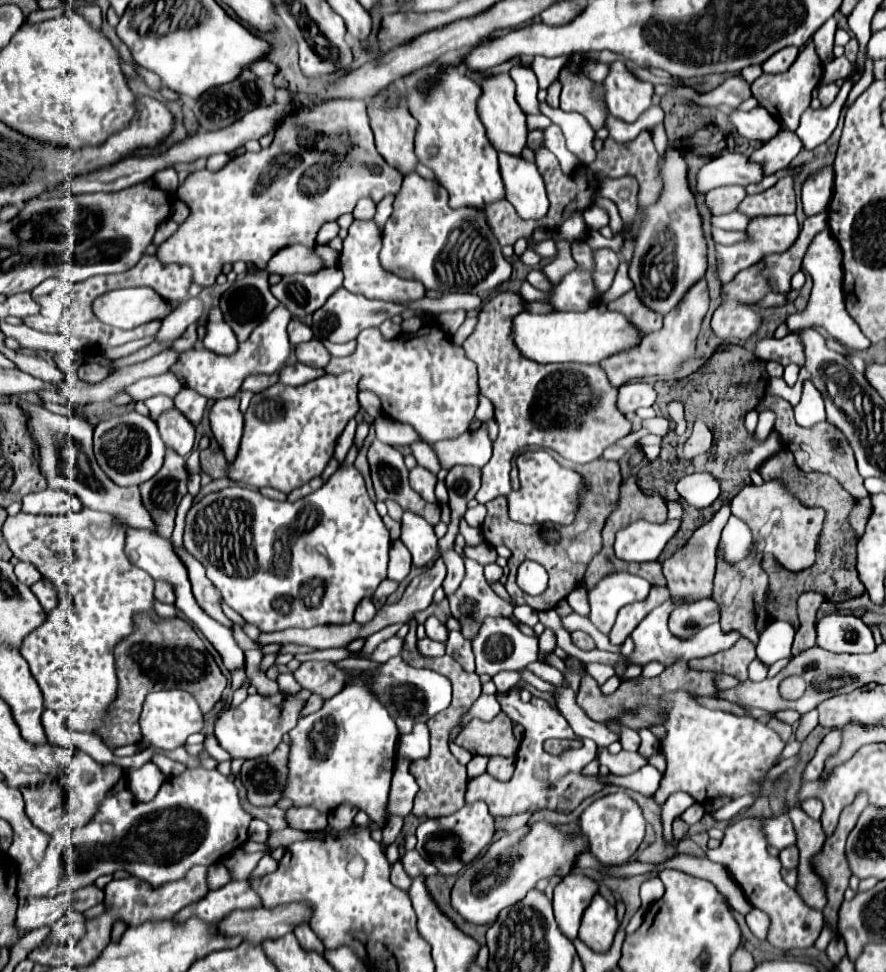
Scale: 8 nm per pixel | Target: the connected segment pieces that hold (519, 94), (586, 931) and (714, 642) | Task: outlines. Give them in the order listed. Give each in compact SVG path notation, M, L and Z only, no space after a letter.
M519 64L519 66L513 66L509 70L513 82L517 84L517 92L515 92L515 98L517 98L517 104L521 106L521 110L525 114L539 114L539 100L537 100L537 78L533 74L533 70L525 64Z
M597 894L589 908L583 912L579 940L585 942L593 952L607 952L613 944L613 936L619 928L615 908Z
M669 598L665 604L661 604L659 608L655 608L651 612L651 616L647 616L637 628L635 632L631 634L633 638L633 644L635 644L635 650L633 654L627 656L627 664L639 664L639 666L645 666L649 662L661 662L665 668L673 666L677 660L693 660L693 658L703 658L709 656L709 654L716 654L721 650L730 648L739 640L739 632L725 633L721 630L719 622L709 625L700 630L700 634L694 634L688 639L677 638L669 632L668 618L669 612L677 606L677 598Z

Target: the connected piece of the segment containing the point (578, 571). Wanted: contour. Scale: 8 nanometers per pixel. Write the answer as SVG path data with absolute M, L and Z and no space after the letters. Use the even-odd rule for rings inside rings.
M597 458L589 464L577 466L577 474L581 474L585 478L585 490L583 490L583 498L581 498L581 508L579 508L577 518L571 526L557 526L557 524L523 526L519 522L513 522L509 518L508 503L505 496L499 496L499 498L485 504L487 506L487 518L481 524L481 534L483 534L485 542L491 546L503 544L513 552L509 558L509 564L507 564L509 576L507 576L505 588L507 588L509 596L515 600L515 604L527 604L533 610L551 610L559 600L569 596L569 592L573 592L581 584L583 574L585 574L591 558L601 550L603 524L619 500L619 486L621 486L619 464ZM525 560L539 562L541 566L545 566L545 570L549 574L549 586L539 596L529 596L523 590L519 590L515 584L515 570Z

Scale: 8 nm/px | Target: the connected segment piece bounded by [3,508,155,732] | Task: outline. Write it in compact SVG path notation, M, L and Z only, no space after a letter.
M83 508L81 512L69 512L65 516L33 516L20 511L17 516L9 516L3 524L3 534L11 552L19 560L31 562L59 592L59 604L47 612L41 628L25 636L19 652L27 660L31 674L43 692L45 708L59 712L65 720L69 720L73 730L85 732L95 732L103 726L105 712L117 696L113 660L115 644L133 632L131 616L141 610L153 610L155 600L153 578L127 560L123 552L125 532L113 526L113 522L115 518L105 512Z

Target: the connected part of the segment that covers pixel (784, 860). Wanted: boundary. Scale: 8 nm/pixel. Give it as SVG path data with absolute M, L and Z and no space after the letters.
M787 846L787 848L783 848L781 854L779 854L779 860L781 860L781 864L787 866L787 868L797 866L797 864L799 864L799 850L797 850L797 846Z

